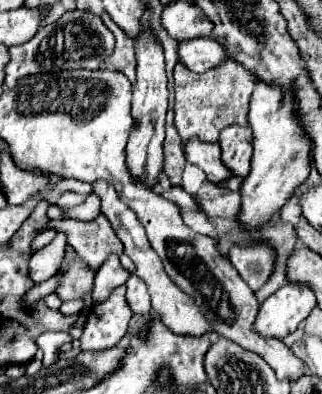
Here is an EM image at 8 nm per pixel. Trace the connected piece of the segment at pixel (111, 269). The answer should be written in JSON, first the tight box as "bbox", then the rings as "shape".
{"bbox":[93,256,131,304],"shape":[[[109,256],[107,262],[103,262],[103,266],[99,268],[99,272],[95,274],[95,288],[93,288],[93,304],[103,302],[107,296],[111,296],[111,292],[125,284],[127,278],[131,276],[129,270],[125,270],[119,262],[117,256]]]}

